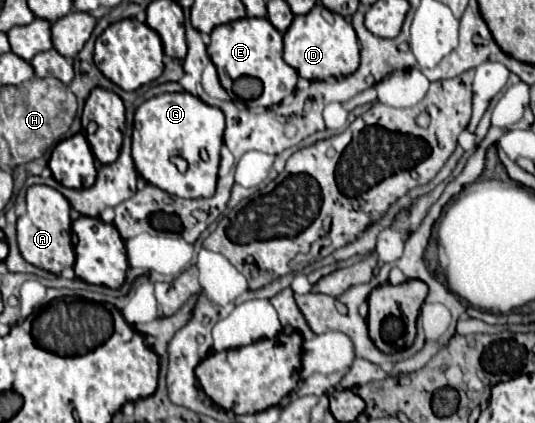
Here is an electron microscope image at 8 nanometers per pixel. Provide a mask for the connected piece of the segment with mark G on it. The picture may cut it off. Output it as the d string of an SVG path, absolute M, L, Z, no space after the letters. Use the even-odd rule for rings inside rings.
M162 93L144 101L134 115L132 157L138 173L152 185L176 197L212 197L220 165L220 149L224 143L224 113L218 107L204 103L200 97L182 93ZM200 149L206 149L210 159L200 159ZM172 155L182 155L188 161L188 171L180 173L172 163Z

